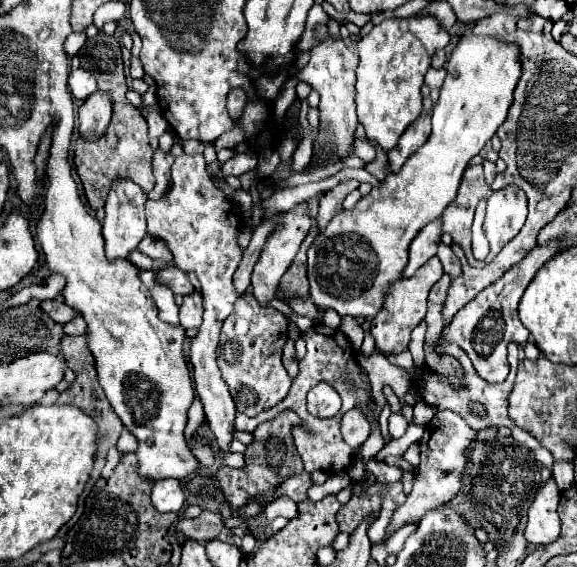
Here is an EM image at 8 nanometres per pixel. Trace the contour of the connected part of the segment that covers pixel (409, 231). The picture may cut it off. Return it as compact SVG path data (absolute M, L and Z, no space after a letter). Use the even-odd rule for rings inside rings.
M464 35L454 47L446 63L446 79L440 89L440 99L432 109L432 133L428 141L404 163L400 173L390 173L380 189L372 189L370 195L360 197L354 209L340 211L324 233L308 249L308 279L310 297L320 309L334 309L340 315L368 315L374 317L382 307L384 289L402 277L402 269L408 263L408 245L418 231L430 221L438 219L446 205L456 197L464 169L470 159L482 151L482 147L496 135L498 127L506 121L508 109L514 99L518 77L522 75L520 49L514 43L498 37Z

